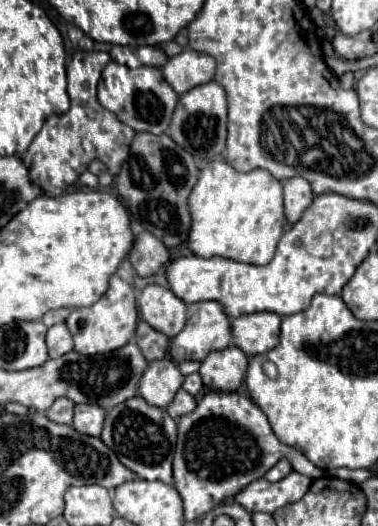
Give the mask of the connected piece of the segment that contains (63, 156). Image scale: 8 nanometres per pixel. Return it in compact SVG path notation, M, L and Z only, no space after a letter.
M76 51L68 63L68 95L70 111L56 117L56 123L46 123L44 131L36 135L24 155L24 165L30 171L30 181L42 189L42 195L56 197L76 183L78 175L90 161L100 159L110 175L120 171L120 165L128 157L128 147L136 131L120 123L114 113L104 109L96 99L96 85L104 65L110 61L108 53L100 51Z

